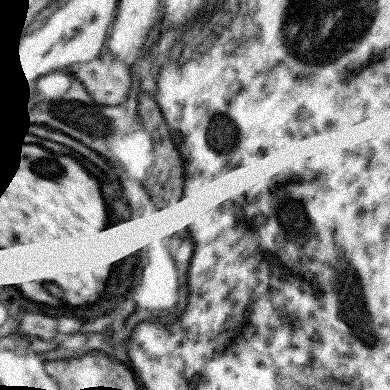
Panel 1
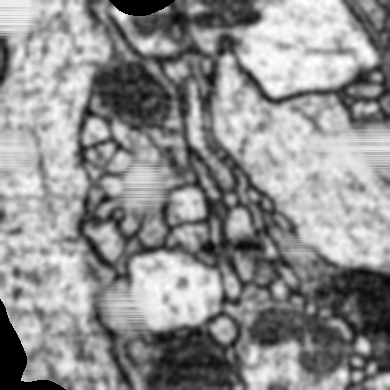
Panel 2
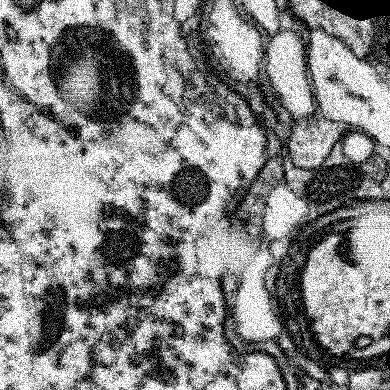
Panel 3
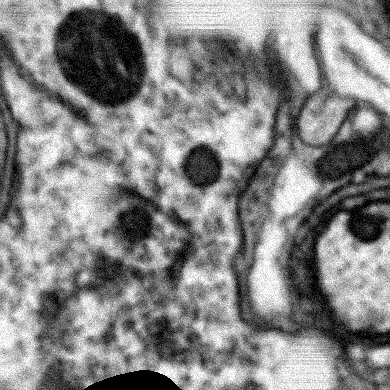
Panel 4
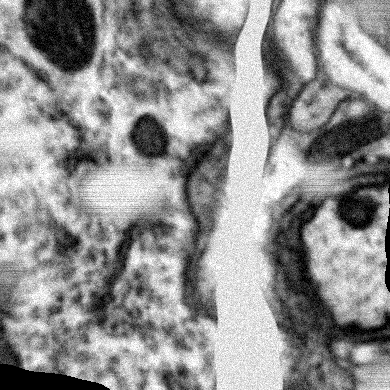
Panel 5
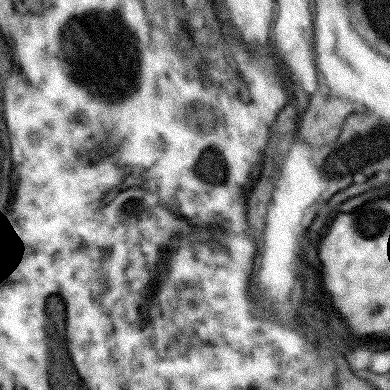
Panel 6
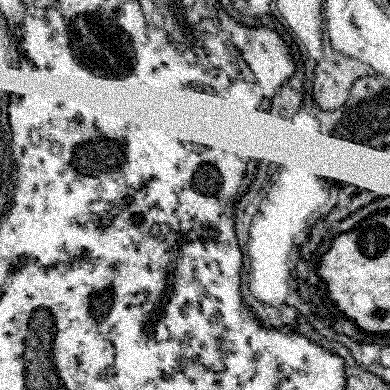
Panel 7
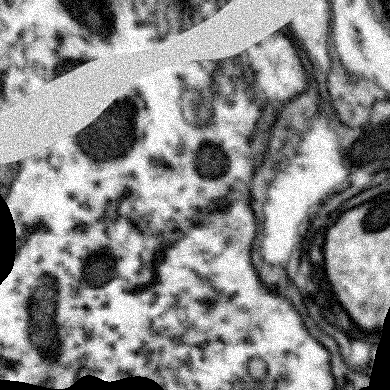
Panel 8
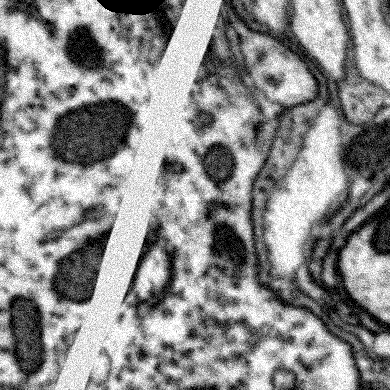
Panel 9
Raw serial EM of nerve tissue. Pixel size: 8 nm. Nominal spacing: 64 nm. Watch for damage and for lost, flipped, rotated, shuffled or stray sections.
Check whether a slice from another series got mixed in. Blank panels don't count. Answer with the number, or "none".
2

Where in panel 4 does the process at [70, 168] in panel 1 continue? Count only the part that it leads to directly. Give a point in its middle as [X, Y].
[382, 267]

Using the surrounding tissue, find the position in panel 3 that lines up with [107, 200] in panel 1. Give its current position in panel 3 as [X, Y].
[300, 264]

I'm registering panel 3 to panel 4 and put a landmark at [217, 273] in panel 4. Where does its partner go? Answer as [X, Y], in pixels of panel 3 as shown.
[205, 292]

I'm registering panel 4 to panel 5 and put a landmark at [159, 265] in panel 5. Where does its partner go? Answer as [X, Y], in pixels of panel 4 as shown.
[214, 283]

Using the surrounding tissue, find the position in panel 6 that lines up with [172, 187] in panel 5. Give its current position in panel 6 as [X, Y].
[232, 213]

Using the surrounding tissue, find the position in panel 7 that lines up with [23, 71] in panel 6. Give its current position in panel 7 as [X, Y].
[30, 58]

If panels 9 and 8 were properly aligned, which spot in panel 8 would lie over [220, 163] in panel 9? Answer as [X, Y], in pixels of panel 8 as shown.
[212, 160]

